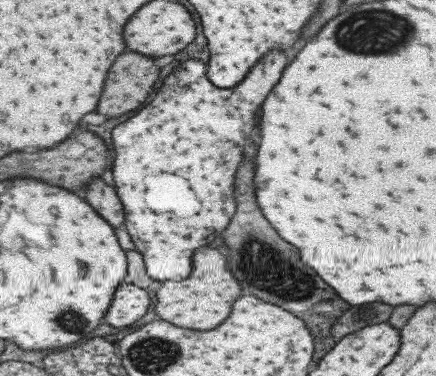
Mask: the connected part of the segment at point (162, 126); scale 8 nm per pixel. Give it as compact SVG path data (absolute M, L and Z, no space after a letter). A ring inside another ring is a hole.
M271 52L271 56L267 56L255 66L255 70L251 70L247 82L243 82L243 86L237 86L235 90L217 88L207 78L207 66L203 62L191 60L187 62L187 66L181 64L181 70L169 76L157 98L147 108L143 108L129 122L123 122L119 128L113 130L113 142L117 150L113 172L117 192L127 212L127 230L135 250L141 252L147 262L148 274L162 284L189 278L193 272L193 254L201 246L209 244L207 238L211 234L221 236L221 232L225 232L231 224L237 212L237 170L245 158L245 148L253 144L249 130L253 134L259 124L261 106L279 82L281 70L285 66L285 56L279 52Z

